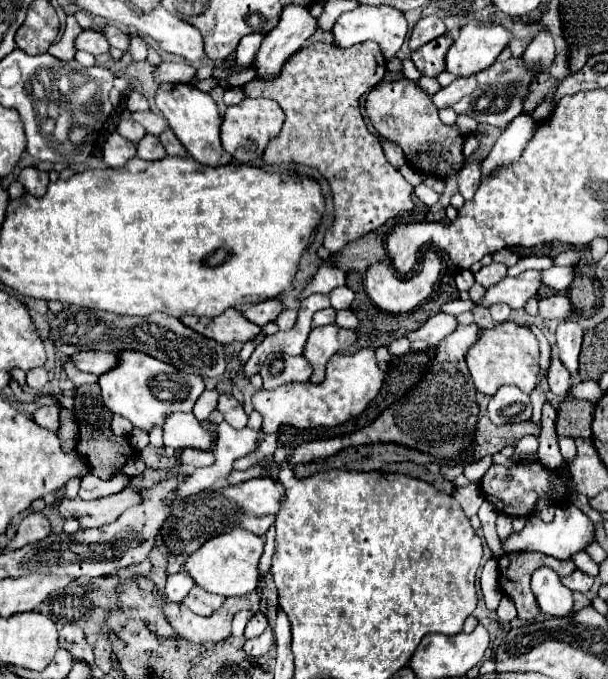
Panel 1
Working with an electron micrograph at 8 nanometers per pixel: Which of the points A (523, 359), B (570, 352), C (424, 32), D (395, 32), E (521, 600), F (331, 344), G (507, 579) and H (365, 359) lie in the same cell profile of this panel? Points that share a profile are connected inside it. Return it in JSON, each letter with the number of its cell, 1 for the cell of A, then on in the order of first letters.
{"A":1,"B":2,"C":3,"D":4,"E":5,"F":6,"G":5,"H":7}

